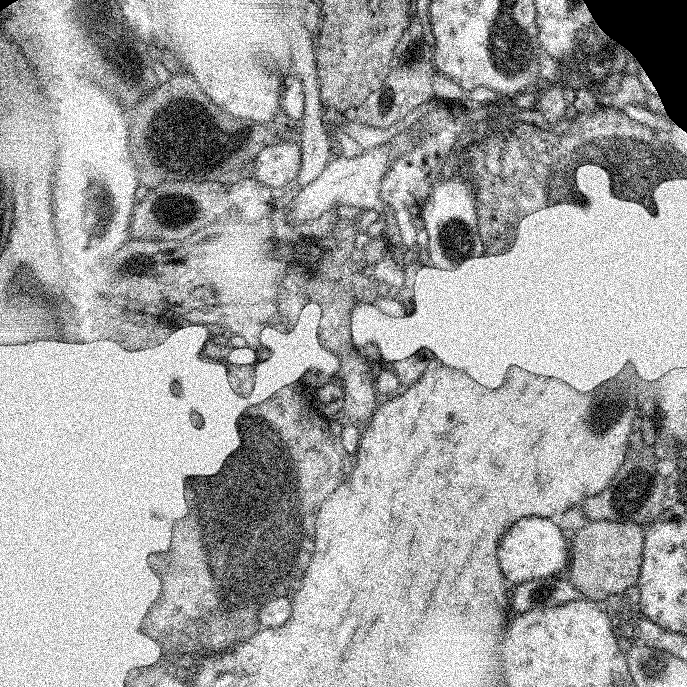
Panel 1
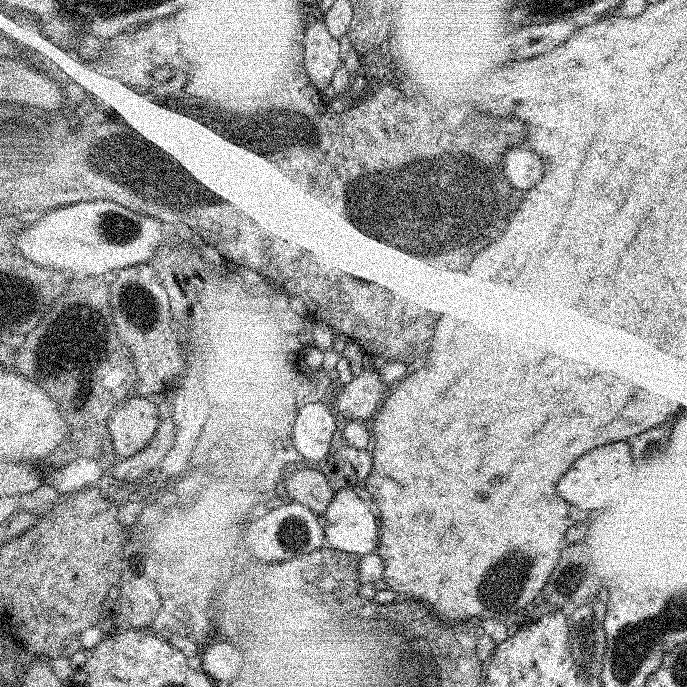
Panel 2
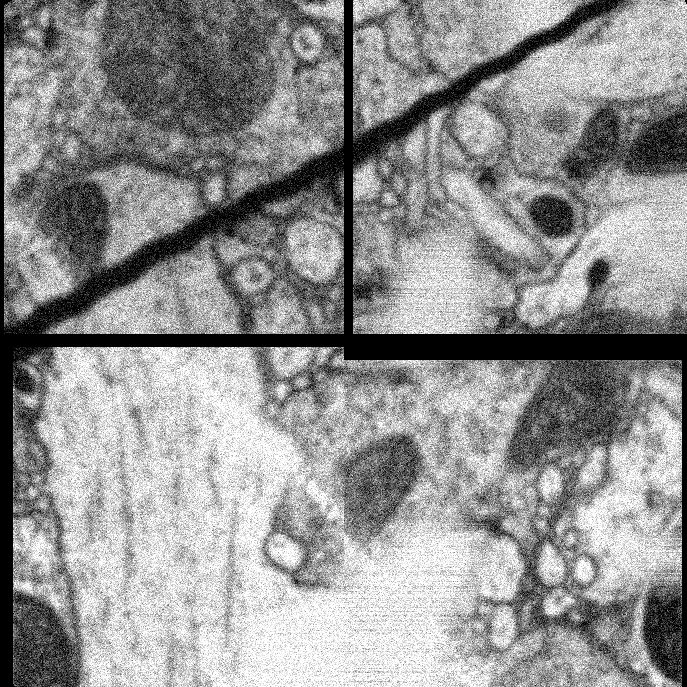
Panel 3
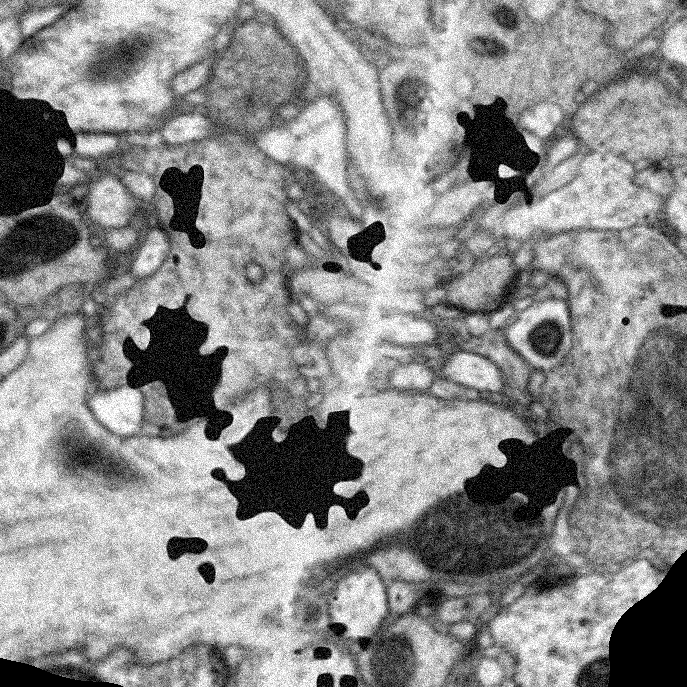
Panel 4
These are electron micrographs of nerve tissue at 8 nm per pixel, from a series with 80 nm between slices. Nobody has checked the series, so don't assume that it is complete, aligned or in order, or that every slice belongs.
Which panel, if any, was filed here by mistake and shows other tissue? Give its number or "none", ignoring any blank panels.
none

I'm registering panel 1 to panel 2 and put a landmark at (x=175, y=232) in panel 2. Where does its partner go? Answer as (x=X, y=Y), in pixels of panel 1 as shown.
(x=104, y=286)

